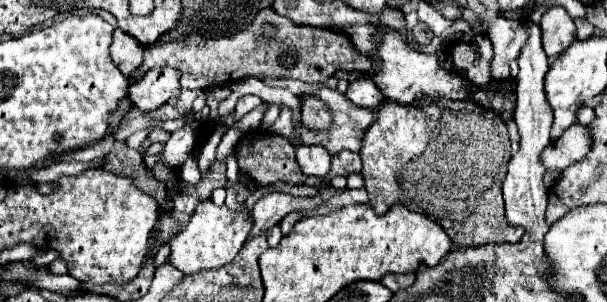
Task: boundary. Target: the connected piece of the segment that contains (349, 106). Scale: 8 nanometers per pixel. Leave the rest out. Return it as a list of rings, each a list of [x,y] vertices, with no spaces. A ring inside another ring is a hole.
[[[321,88],[315,96],[321,98],[329,106],[329,110],[333,114],[333,124],[331,124],[331,128],[327,128],[323,132],[305,130],[305,126],[301,124],[301,142],[307,146],[323,146],[329,152],[329,156],[337,156],[341,150],[359,152],[361,140],[365,136],[365,128],[369,128],[373,124],[373,120],[377,120],[377,108],[353,106],[353,102],[349,102],[345,94],[339,94],[337,90],[331,90],[331,88]]]

